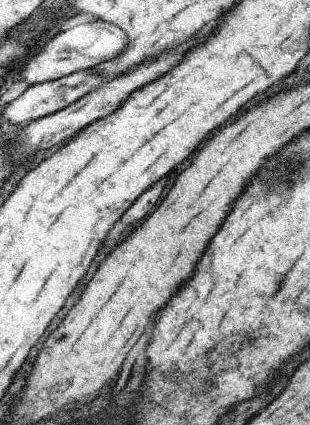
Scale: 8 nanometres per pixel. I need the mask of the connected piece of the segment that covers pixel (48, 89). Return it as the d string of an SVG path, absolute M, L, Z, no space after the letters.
M94 67L76 71L53 81L46 81L40 84L36 83L31 88L28 88L24 94L18 96L16 100L12 100L12 102L4 107L2 118L4 118L4 121L9 121L12 124L27 125L29 122L34 122L34 120L44 118L49 114L54 114L55 112L64 110L64 108L68 108L70 104L78 102L82 96L86 96L88 92L99 87L106 80L104 76L98 74L98 70Z

